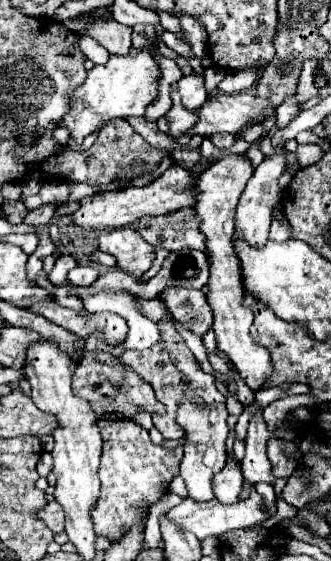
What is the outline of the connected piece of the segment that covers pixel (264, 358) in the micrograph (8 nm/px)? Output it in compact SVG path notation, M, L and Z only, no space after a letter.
M234 154L234 156L226 156L214 162L198 178L198 200L194 204L194 210L196 210L196 216L200 218L202 234L206 236L206 258L210 264L206 300L214 314L212 330L216 332L218 348L226 352L226 356L238 368L244 382L252 390L258 390L258 388L266 388L266 378L272 372L272 362L270 362L268 350L254 344L250 336L250 326L252 326L254 316L252 316L252 310L242 304L242 296L244 296L242 270L240 270L240 260L236 256L236 250L232 246L236 204L250 176L252 176L252 164L246 154L242 156Z

